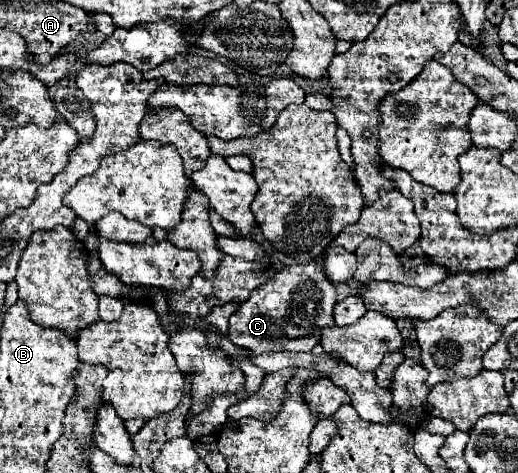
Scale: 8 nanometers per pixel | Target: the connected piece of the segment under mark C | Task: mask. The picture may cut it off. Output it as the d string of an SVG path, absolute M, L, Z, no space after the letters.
M311 261L305 265L285 265L275 281L267 281L251 293L247 301L229 319L229 339L253 353L291 351L307 353L321 343L323 329L335 325L333 307L337 303L337 291L325 277L323 263Z

